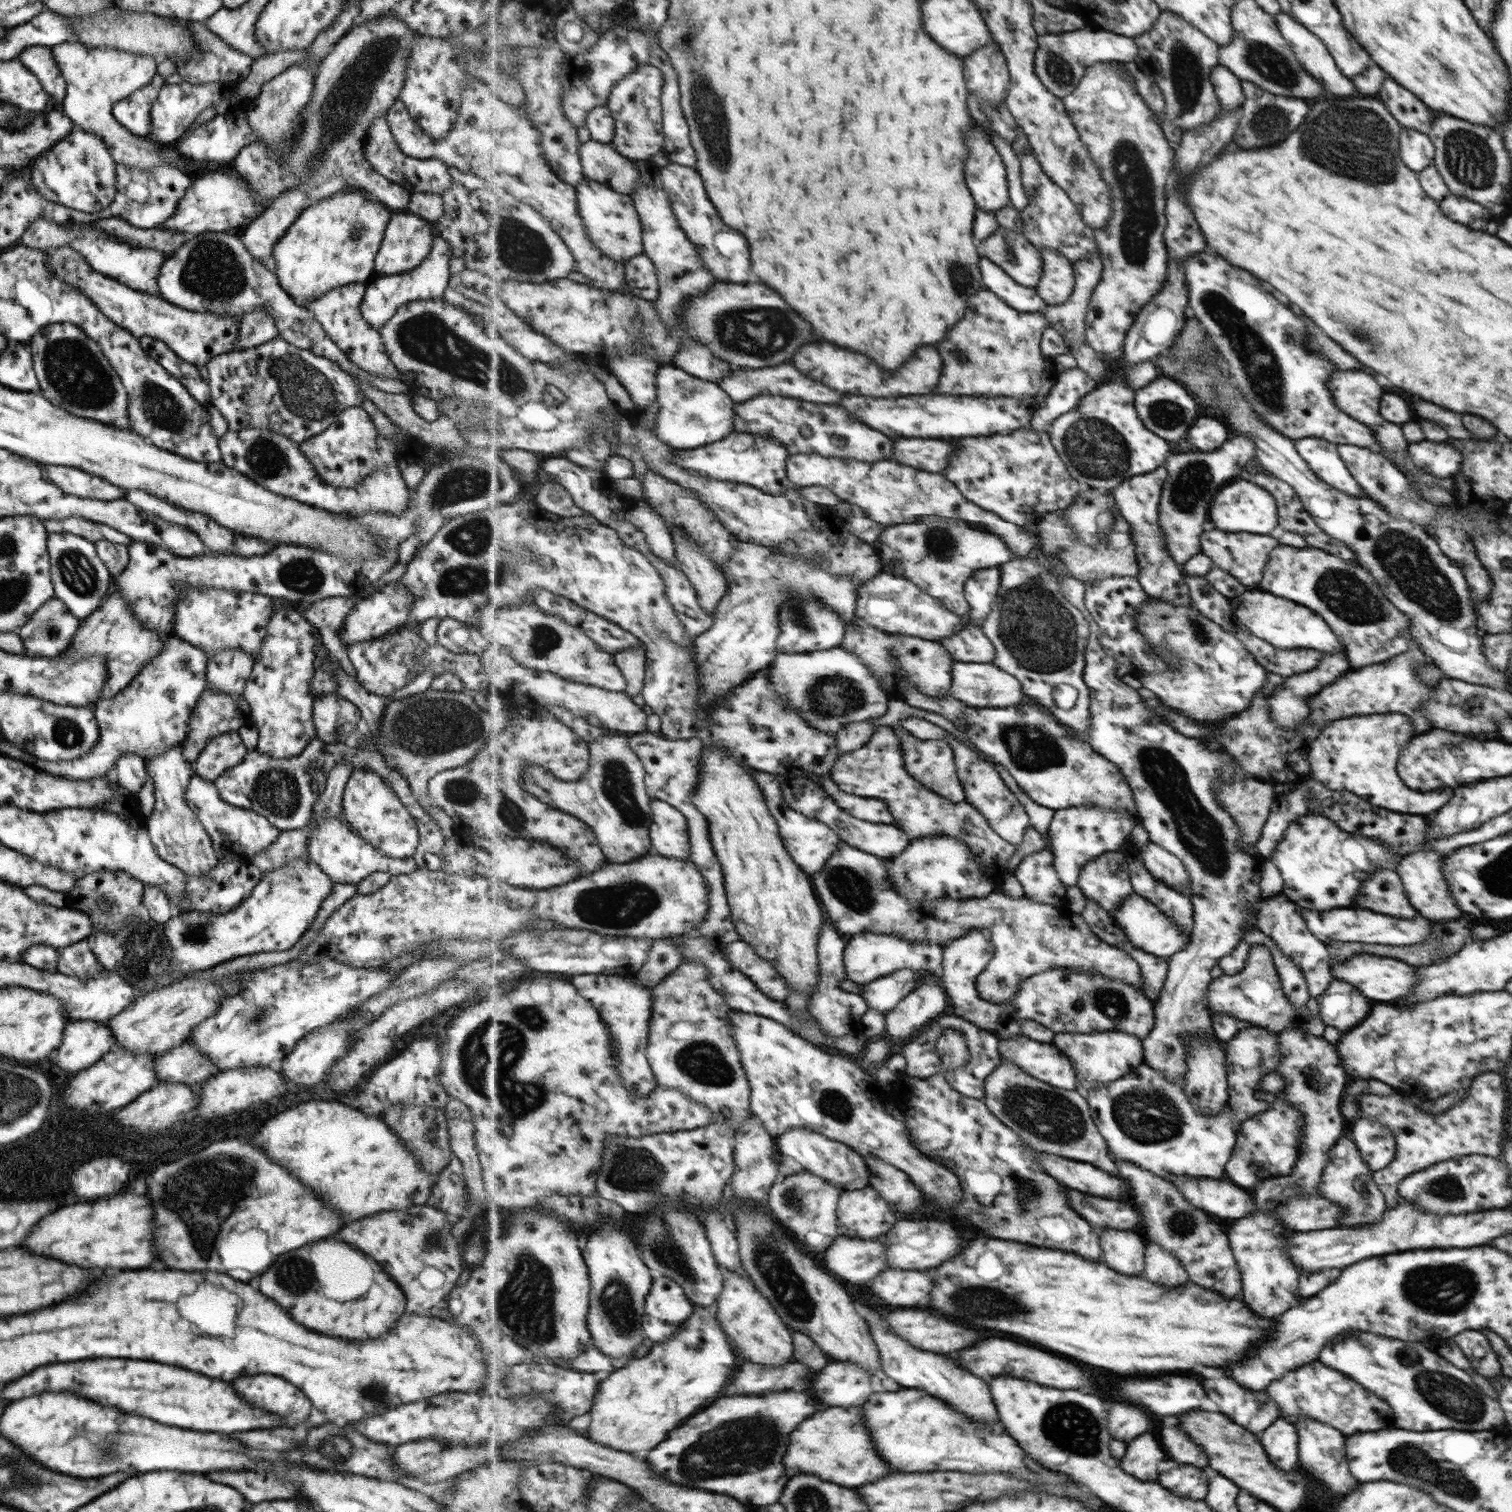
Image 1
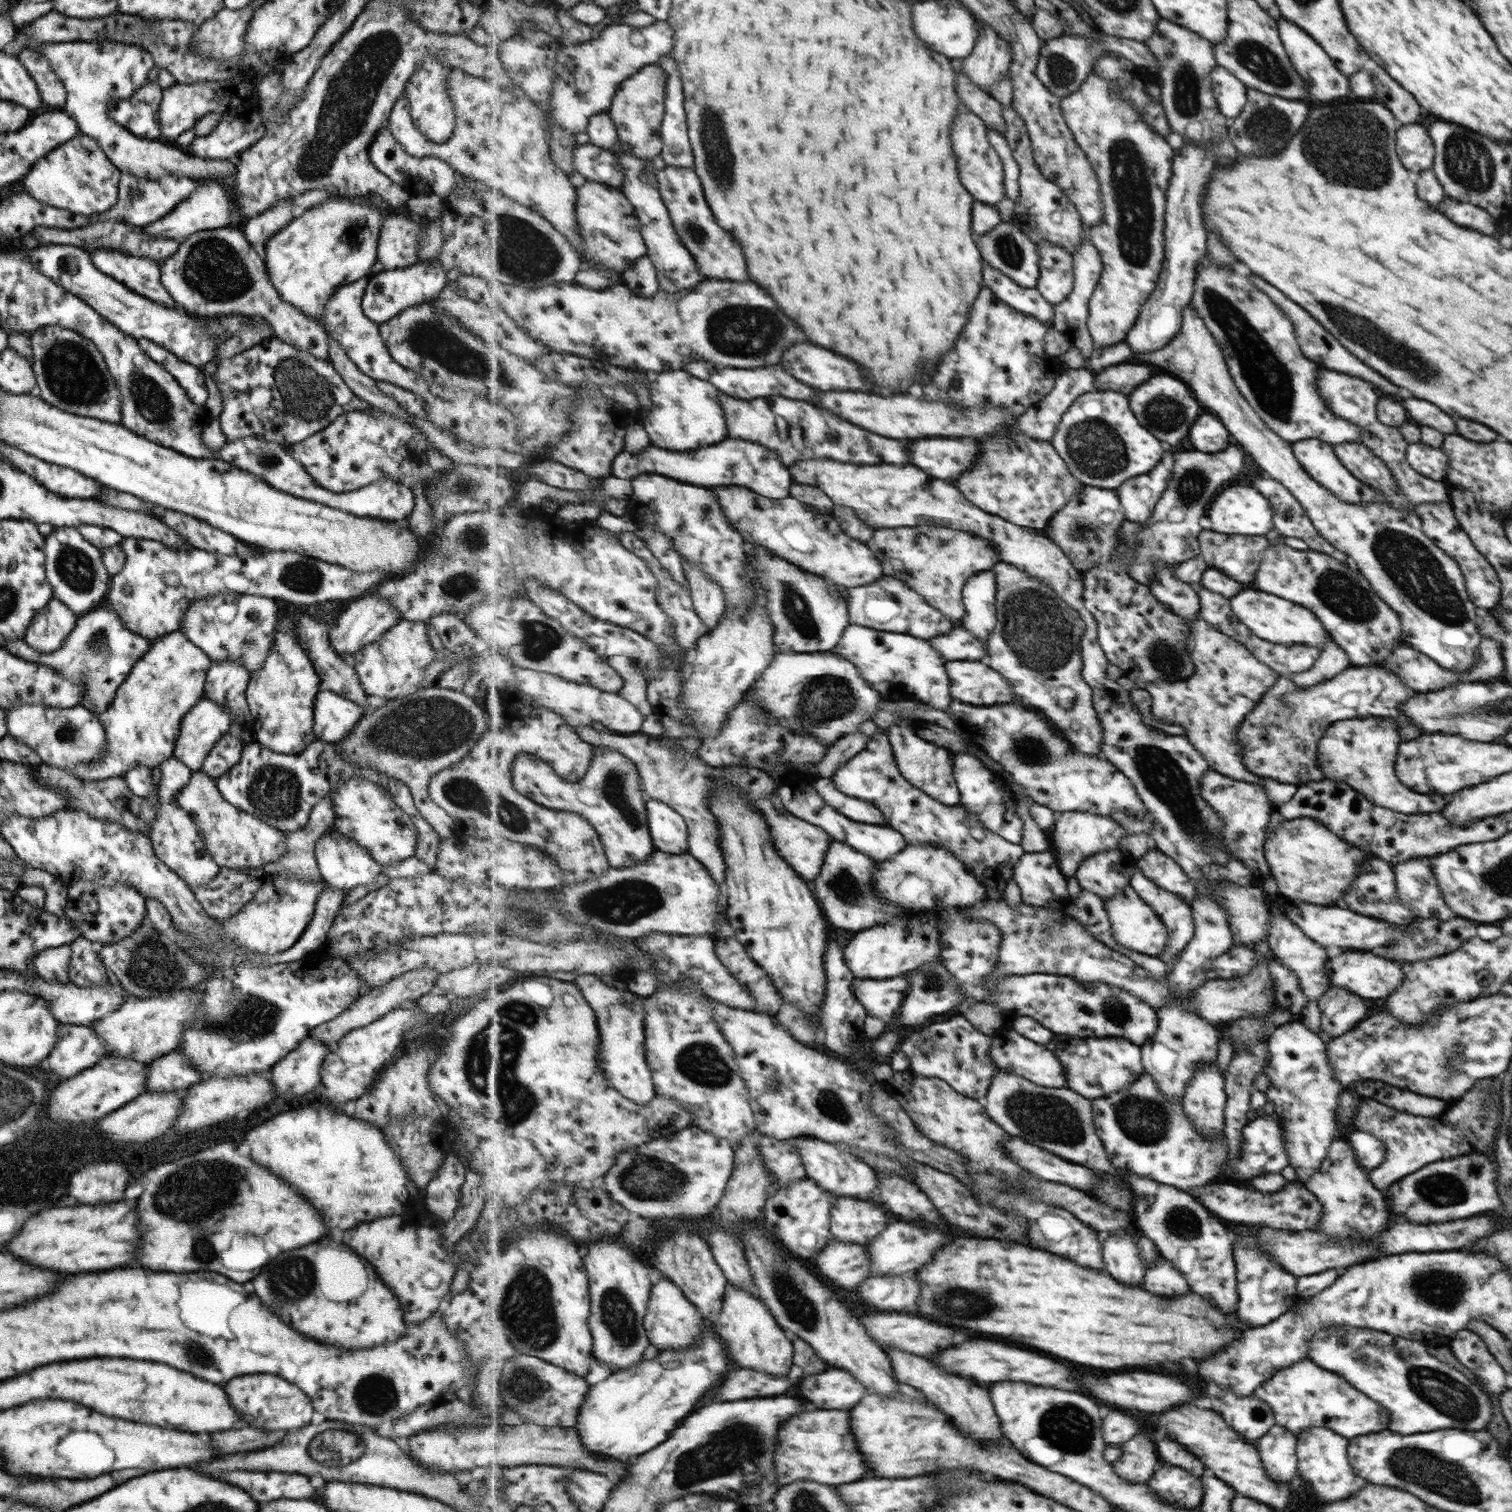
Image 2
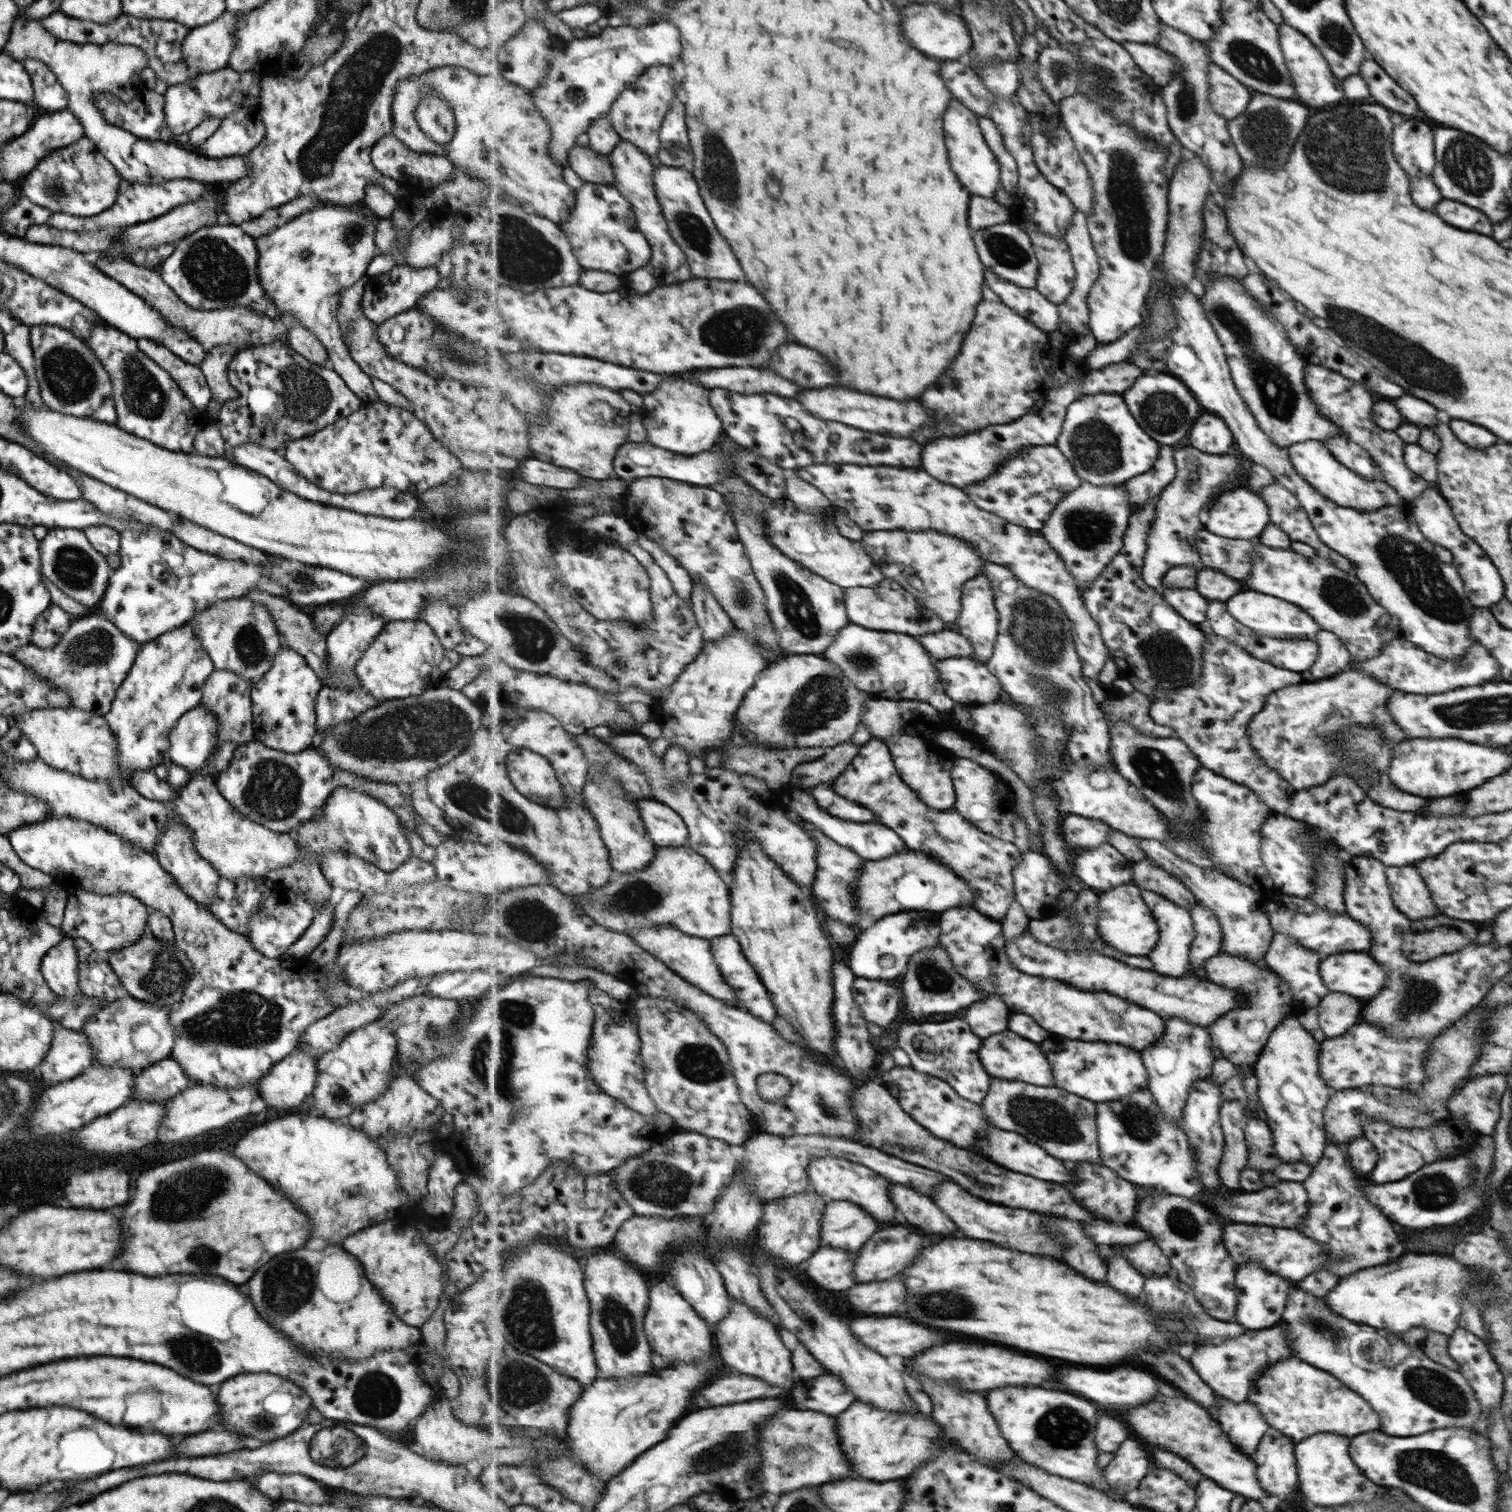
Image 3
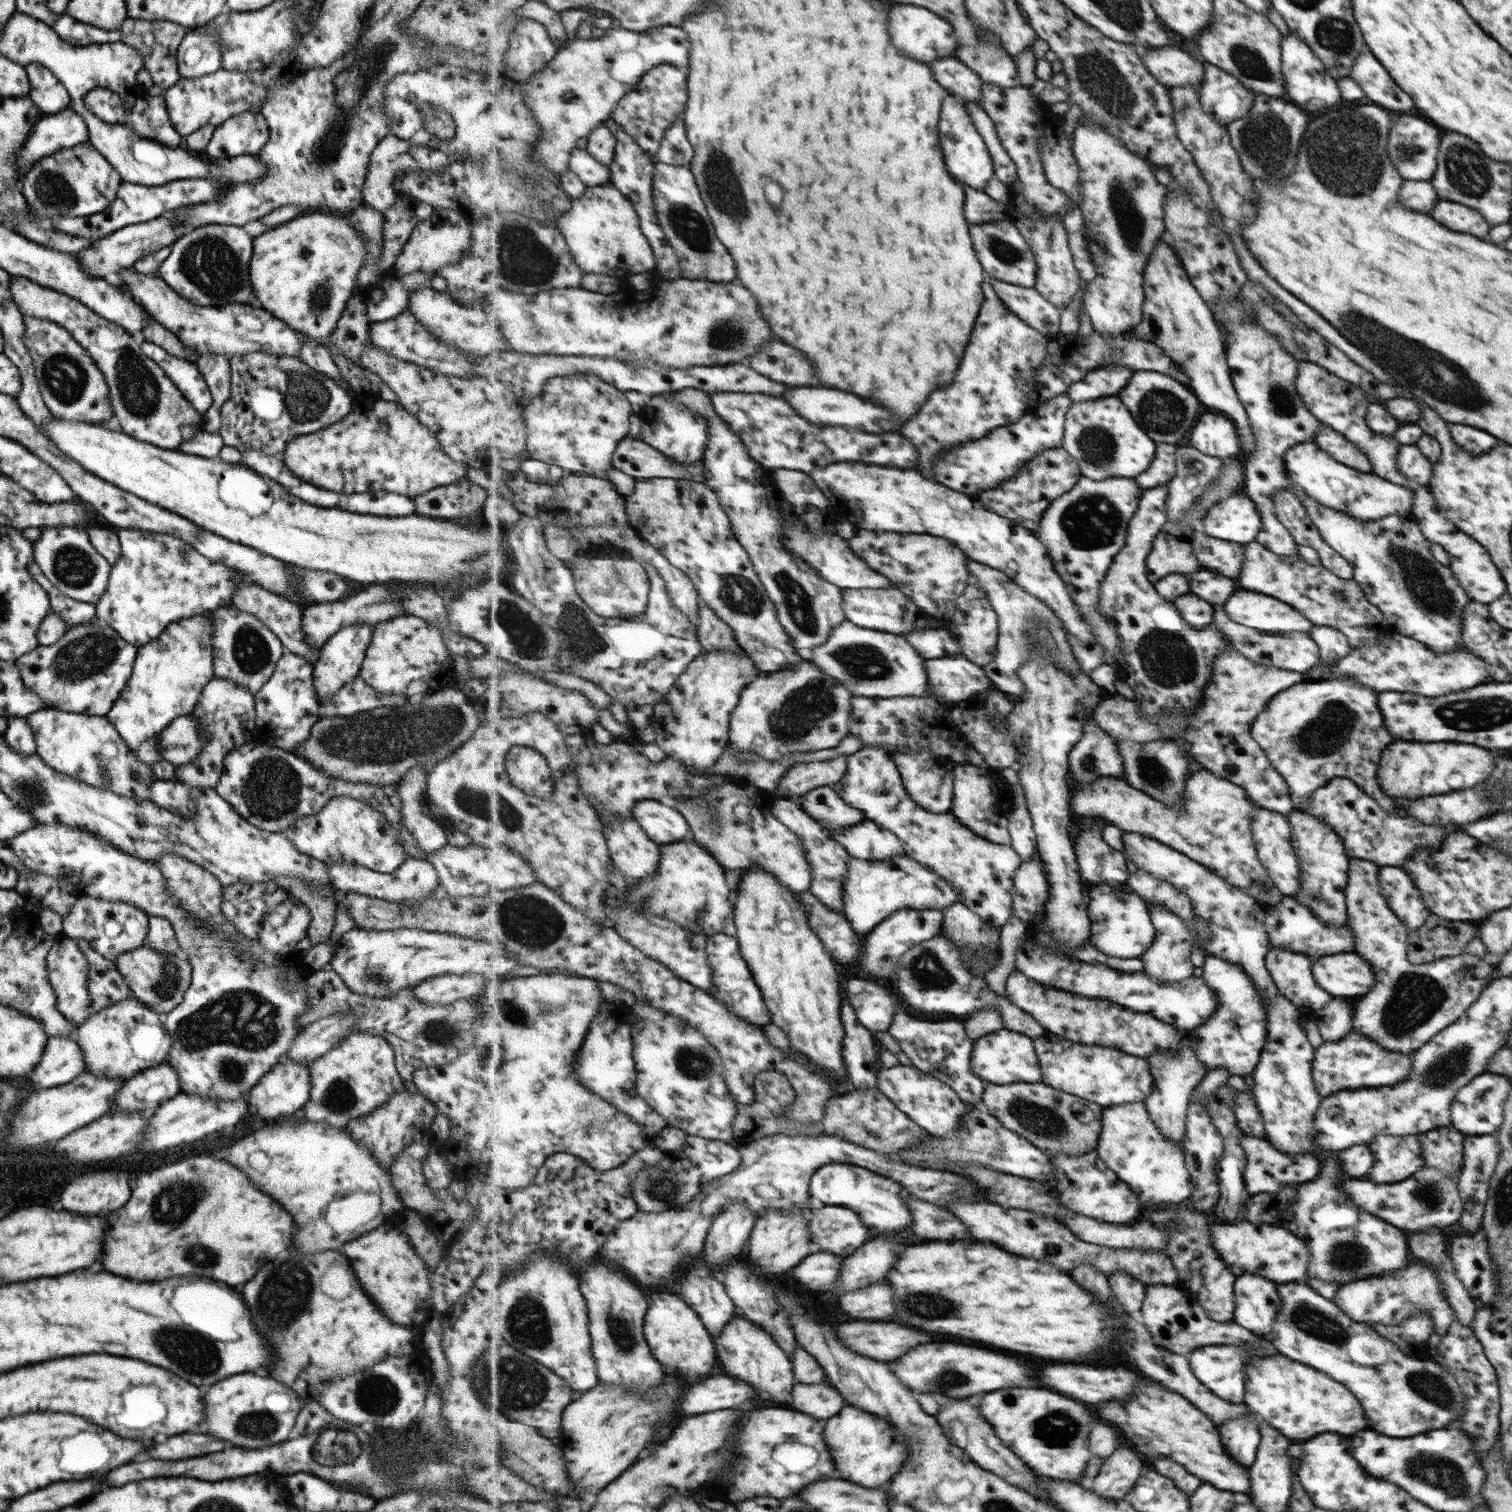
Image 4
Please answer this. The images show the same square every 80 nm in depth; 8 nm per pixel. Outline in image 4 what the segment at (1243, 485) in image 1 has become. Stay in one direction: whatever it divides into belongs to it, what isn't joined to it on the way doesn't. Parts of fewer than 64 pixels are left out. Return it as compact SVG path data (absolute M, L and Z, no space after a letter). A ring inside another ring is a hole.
M1242 490L1224 498L1217 504L1208 508L1209 512L1204 514L1199 522L1199 529L1204 531L1205 535L1211 538L1217 538L1225 542L1235 542L1237 545L1247 545L1256 539L1260 533L1261 525L1259 510L1256 510L1255 503L1245 495Z

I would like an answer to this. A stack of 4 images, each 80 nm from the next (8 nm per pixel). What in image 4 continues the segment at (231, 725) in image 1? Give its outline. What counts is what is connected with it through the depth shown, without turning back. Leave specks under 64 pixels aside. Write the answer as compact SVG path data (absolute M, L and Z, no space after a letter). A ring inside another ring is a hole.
M189 713L174 718L160 732L156 752L172 765L185 764L197 756L204 743L204 732L195 717Z

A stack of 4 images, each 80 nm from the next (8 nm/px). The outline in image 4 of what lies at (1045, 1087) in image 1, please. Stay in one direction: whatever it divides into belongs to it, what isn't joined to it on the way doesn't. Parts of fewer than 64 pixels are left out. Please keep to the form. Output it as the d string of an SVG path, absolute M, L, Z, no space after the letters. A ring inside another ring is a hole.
M1015 1082L986 1086L983 1106L1009 1130L1017 1131L1048 1155L1081 1156L1097 1149L1104 1129L1104 1107L1045 1083Z

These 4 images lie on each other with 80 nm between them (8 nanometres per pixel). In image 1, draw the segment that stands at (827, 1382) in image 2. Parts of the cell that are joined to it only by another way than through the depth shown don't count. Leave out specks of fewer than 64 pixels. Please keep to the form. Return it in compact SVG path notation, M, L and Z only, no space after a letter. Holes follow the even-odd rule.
M837 1361L813 1376L811 1392L829 1407L864 1406L877 1392L877 1381L873 1375L857 1363Z

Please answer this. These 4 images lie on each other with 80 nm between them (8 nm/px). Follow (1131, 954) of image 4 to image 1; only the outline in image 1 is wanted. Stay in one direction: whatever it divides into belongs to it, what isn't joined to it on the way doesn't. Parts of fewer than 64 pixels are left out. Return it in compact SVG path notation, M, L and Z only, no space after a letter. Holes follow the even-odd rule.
M1138 893L1131 894L1125 898L1121 908L1115 912L1113 917L1117 926L1123 930L1127 938L1135 947L1159 958L1167 959L1173 954L1179 953L1189 944L1189 932L1181 931L1176 922L1161 912L1156 904Z

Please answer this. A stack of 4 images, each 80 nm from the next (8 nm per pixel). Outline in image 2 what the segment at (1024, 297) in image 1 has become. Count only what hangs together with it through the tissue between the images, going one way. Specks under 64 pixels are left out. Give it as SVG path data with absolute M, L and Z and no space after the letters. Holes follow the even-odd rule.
M988 262L984 263L985 287L994 290L996 295L1023 314L1042 320L1047 326L1054 326L1056 305L1049 302L1037 288L1019 286L1009 275L993 268Z

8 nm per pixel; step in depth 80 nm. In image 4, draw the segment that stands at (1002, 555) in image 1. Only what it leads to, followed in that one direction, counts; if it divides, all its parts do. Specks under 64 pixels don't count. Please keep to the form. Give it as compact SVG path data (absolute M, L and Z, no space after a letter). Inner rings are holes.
M860 529L855 538L848 540L849 547L869 566L889 577L912 598L912 601L933 617L951 621L957 612L957 599L972 581L966 552L943 537L929 534L889 534L889 532Z

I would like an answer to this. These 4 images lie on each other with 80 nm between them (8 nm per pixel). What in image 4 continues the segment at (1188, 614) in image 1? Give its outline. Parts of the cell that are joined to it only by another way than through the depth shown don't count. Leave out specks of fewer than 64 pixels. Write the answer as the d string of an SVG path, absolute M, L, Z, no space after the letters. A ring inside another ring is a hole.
M1225 649L1214 658L1212 676L1203 687L1202 700L1192 710L1178 714L1186 722L1184 741L1190 744L1189 752L1203 769L1236 783L1256 806L1284 816L1293 810L1289 787L1252 738L1251 724L1273 696L1303 682L1301 676L1297 672L1253 664L1235 649Z

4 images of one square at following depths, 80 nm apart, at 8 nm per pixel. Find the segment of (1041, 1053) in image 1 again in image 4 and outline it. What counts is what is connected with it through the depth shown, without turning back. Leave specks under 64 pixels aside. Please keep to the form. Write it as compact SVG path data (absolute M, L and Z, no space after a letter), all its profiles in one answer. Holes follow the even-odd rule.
M1006 1029L983 1035L975 1040L972 1071L979 1078L993 1084L1043 1083L1044 1079L1034 1040L1029 1035Z

